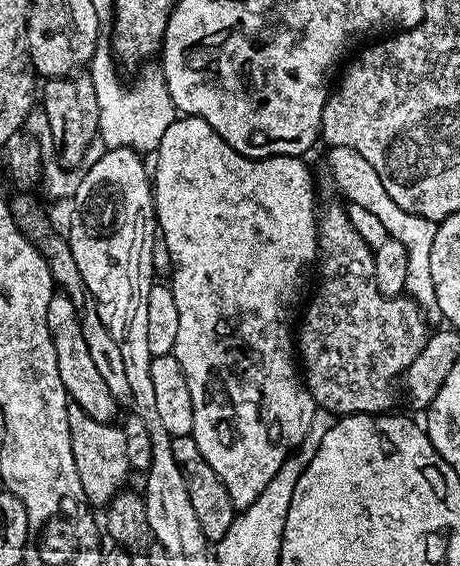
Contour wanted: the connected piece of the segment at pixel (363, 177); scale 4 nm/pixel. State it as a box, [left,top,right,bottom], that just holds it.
[329,146,442,325]

